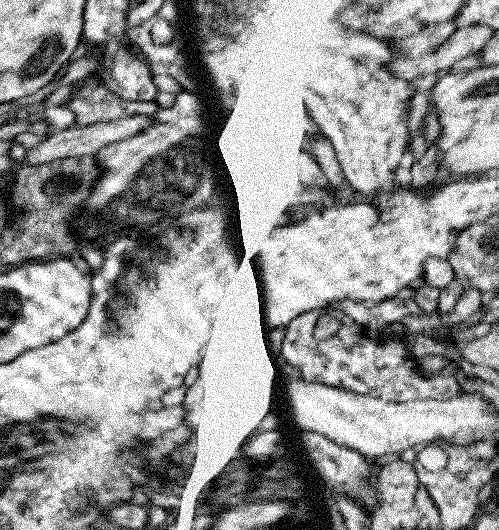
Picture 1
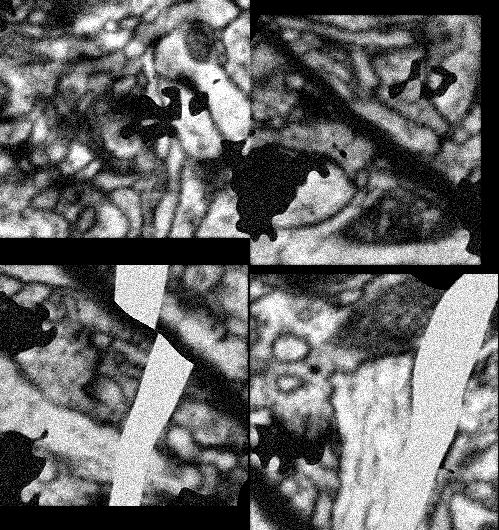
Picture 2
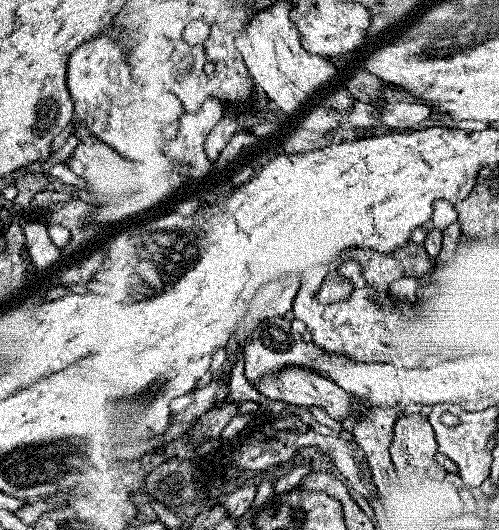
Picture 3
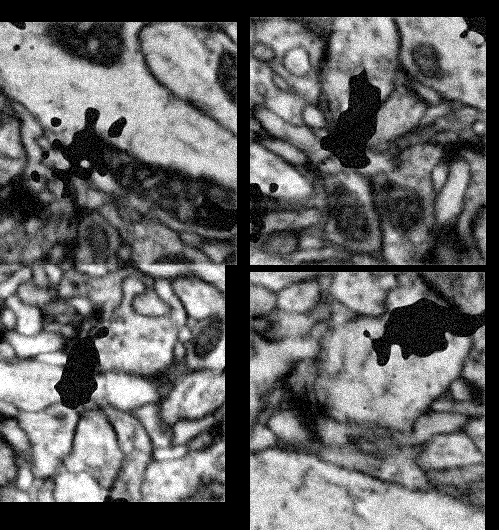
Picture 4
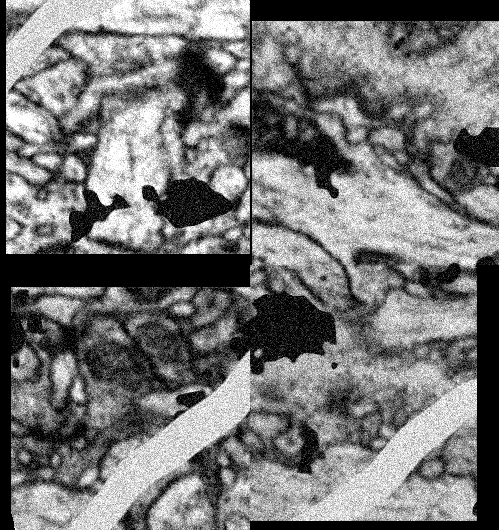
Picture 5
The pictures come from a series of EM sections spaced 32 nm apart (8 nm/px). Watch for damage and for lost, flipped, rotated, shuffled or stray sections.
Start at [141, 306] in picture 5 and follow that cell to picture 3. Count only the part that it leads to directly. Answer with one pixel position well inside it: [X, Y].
[184, 284]

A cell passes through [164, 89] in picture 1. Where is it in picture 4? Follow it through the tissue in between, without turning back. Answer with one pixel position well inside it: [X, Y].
[314, 116]

